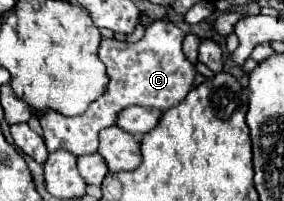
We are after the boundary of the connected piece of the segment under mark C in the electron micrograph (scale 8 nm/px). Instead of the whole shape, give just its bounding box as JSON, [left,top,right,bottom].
[40,20,196,156]

